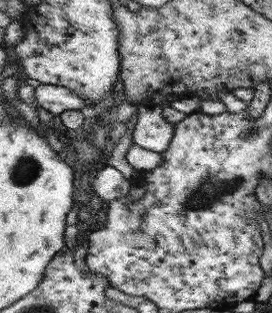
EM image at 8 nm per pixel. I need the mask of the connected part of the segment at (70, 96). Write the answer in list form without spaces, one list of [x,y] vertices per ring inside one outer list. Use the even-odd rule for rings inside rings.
[[[41,84],[36,88],[36,101],[54,115],[70,109],[84,109],[89,103],[73,89],[61,85]]]

